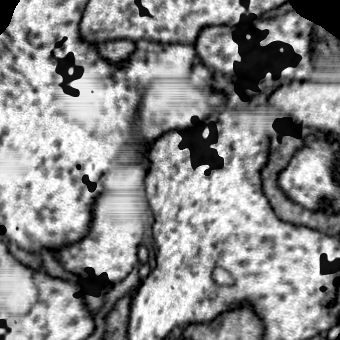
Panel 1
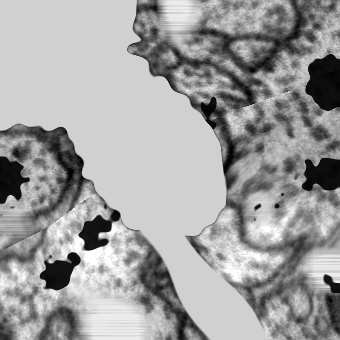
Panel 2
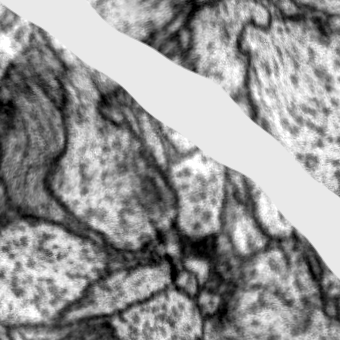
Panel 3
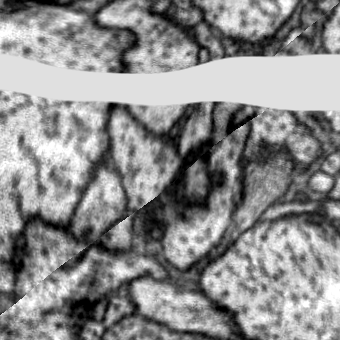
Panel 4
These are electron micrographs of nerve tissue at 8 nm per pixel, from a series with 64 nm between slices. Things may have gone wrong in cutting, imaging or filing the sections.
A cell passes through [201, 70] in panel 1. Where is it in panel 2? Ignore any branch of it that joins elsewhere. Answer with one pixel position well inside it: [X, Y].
[169, 56]

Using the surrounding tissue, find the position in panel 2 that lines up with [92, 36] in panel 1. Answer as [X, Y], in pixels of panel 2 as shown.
[280, 26]

